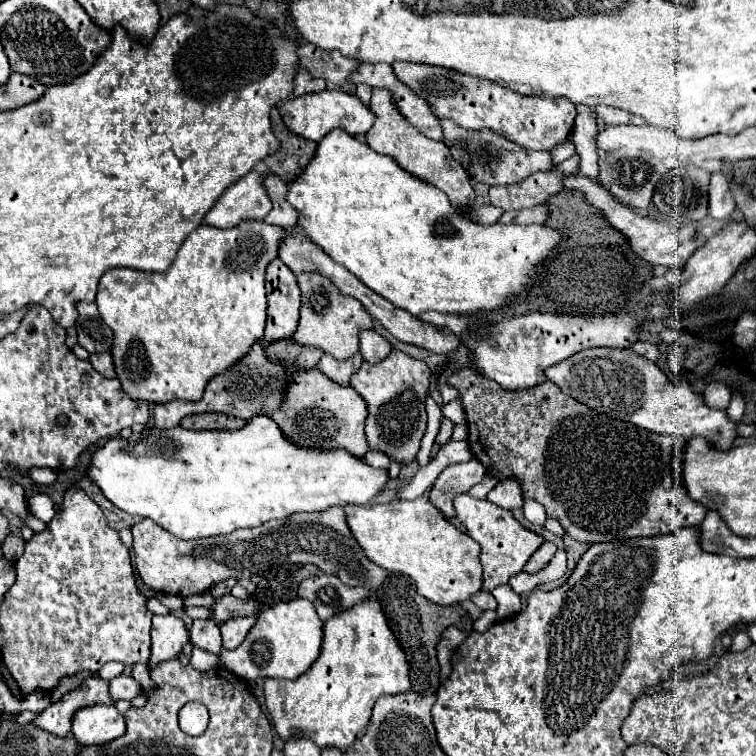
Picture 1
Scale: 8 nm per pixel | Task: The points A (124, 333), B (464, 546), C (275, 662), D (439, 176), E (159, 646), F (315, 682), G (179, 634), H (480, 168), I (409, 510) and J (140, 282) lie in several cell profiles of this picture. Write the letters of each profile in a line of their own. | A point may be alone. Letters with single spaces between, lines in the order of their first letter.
A J
B I
C
D
E G
F
H

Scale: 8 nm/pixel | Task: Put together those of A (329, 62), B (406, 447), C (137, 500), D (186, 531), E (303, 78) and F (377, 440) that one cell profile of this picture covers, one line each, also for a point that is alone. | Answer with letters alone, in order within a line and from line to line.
A
B F
C D
E

